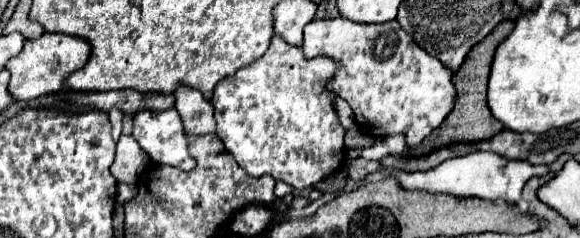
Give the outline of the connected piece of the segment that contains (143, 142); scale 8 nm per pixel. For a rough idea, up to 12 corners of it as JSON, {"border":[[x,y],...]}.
{"border":[[174,108],[138,112],[132,136],[156,164],[192,170]]}

